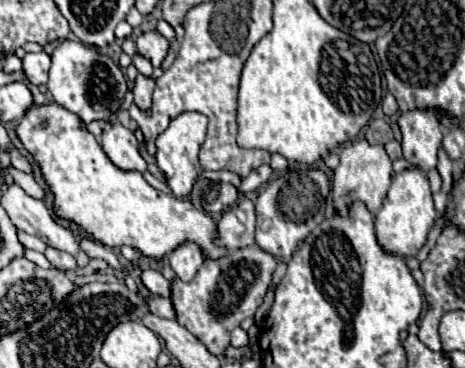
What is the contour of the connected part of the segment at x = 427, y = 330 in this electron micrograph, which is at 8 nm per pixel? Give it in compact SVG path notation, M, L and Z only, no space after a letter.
M421 320L419 324L419 340L429 348L429 350L435 350L435 352L441 352L441 342L439 342L439 332L437 332L437 326L439 326L439 320Z

